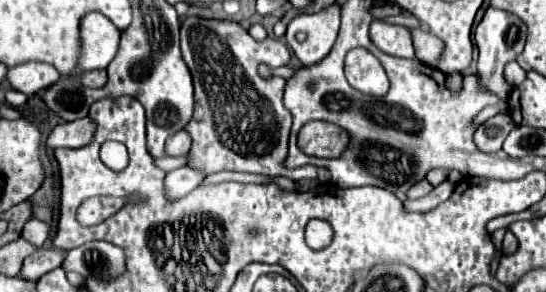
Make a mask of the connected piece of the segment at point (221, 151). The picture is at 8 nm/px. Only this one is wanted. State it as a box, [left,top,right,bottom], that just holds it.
[181,17,317,181]

